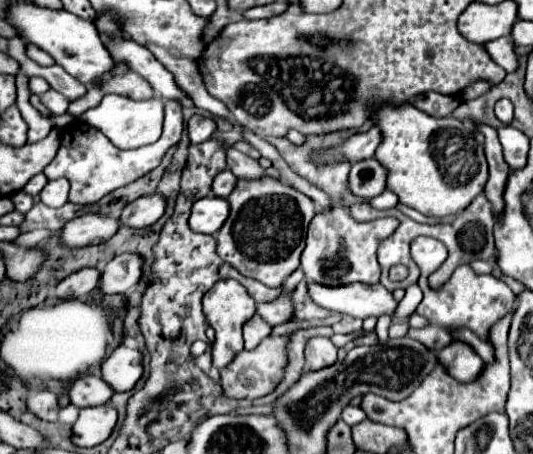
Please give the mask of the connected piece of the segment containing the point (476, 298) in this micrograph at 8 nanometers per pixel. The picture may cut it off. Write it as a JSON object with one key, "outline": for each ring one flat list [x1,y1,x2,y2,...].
{"outline":[[468,264,458,266,454,270,454,274,450,276,450,280,440,290,432,290,426,284,426,276,418,278,418,286,424,292,424,298,418,304,416,312,428,320,428,326,410,328,406,336,412,340,418,340,428,350,440,350,440,348,452,344,456,340,452,336,452,332,456,332,460,328,470,328,480,340,484,340,488,344,490,342,488,334,490,334,492,326,512,310,514,300,516,300,514,292,502,280,494,278,492,274,476,274]]}

